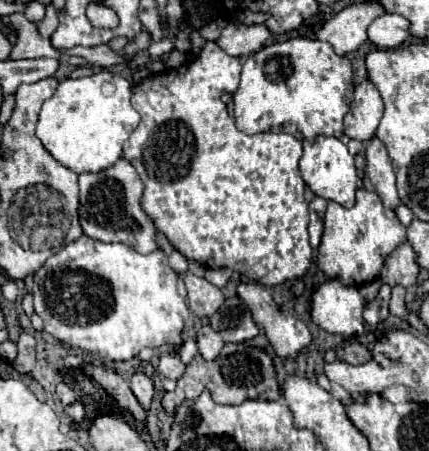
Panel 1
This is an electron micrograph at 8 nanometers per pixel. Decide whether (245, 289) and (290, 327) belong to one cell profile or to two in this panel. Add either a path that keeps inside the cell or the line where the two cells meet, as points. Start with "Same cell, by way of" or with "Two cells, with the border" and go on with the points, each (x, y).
Same cell, by way of (267, 308)

